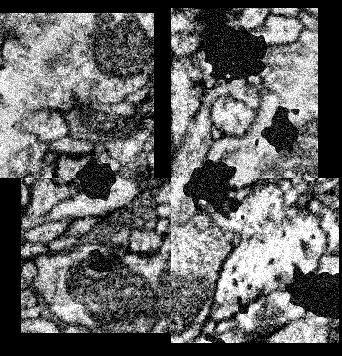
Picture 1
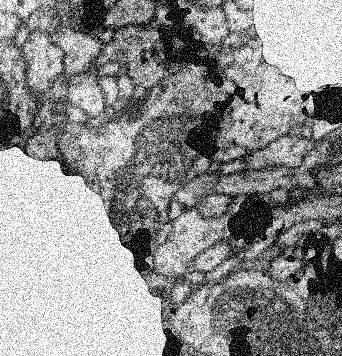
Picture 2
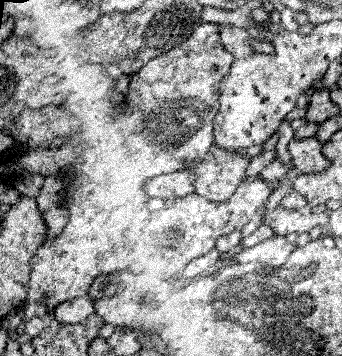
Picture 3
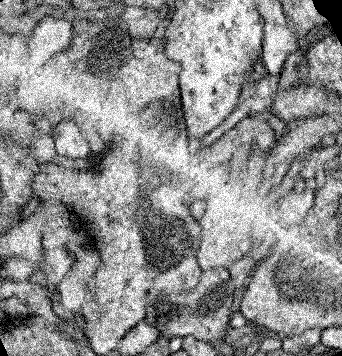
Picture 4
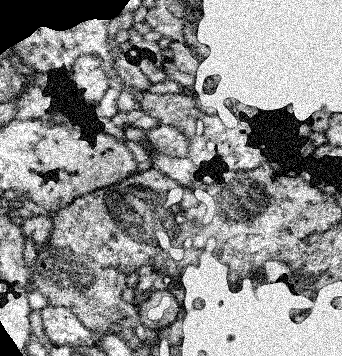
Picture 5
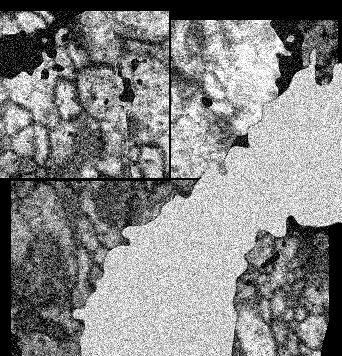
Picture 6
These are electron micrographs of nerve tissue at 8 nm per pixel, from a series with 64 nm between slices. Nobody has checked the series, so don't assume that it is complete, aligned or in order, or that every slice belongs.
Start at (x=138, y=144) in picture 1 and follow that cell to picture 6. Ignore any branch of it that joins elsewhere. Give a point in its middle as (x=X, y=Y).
(x=74, y=145)

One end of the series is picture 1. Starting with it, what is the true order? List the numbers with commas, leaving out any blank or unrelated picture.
1, 2, 4, 5, 3, 6

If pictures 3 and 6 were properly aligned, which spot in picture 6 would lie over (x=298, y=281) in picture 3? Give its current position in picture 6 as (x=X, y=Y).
(x=49, y=320)

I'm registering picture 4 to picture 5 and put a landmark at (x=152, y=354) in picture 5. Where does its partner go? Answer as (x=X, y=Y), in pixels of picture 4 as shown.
(x=29, y=125)

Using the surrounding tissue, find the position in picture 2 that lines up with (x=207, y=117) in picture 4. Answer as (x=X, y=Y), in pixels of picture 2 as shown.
(x=237, y=147)

